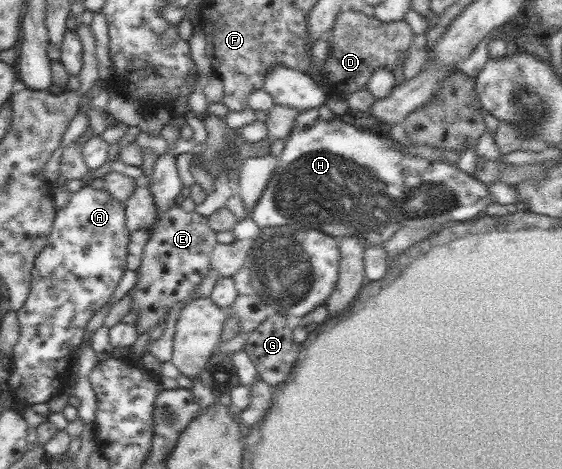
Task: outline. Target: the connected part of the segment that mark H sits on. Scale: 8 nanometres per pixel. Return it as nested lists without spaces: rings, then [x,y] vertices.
[[[323,103],[321,107],[303,110],[297,116],[251,218],[262,230],[289,224],[294,230],[313,228],[333,238],[362,236],[366,238],[366,245],[378,246],[389,242],[391,235],[402,227],[419,228],[427,227],[431,222],[467,221],[482,214],[482,210],[492,204],[489,187],[455,164],[406,153],[393,138],[389,138],[389,134],[362,131],[344,122]]]

